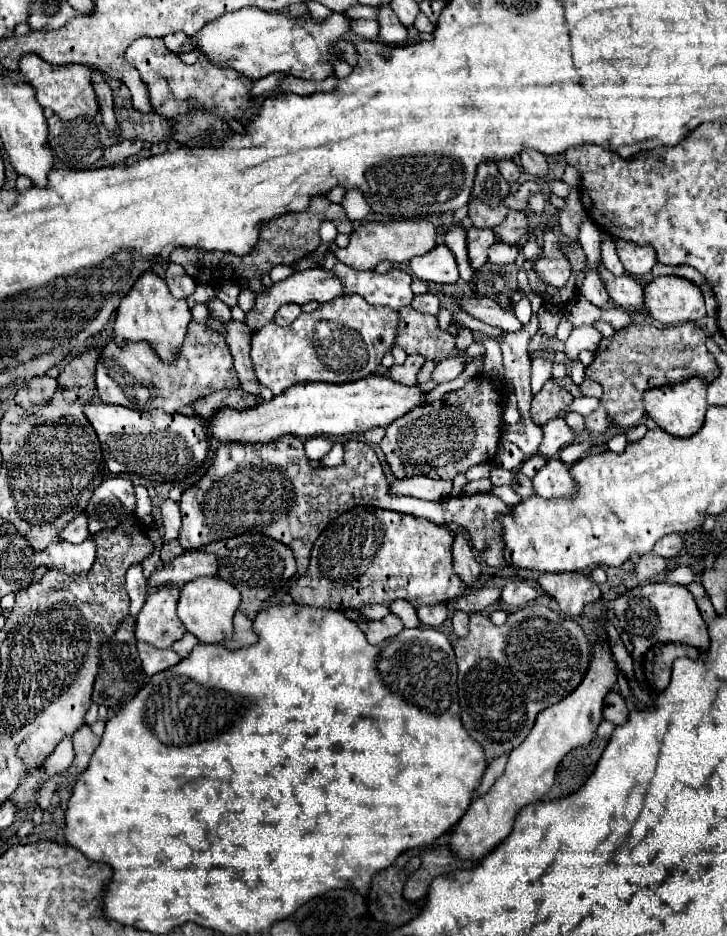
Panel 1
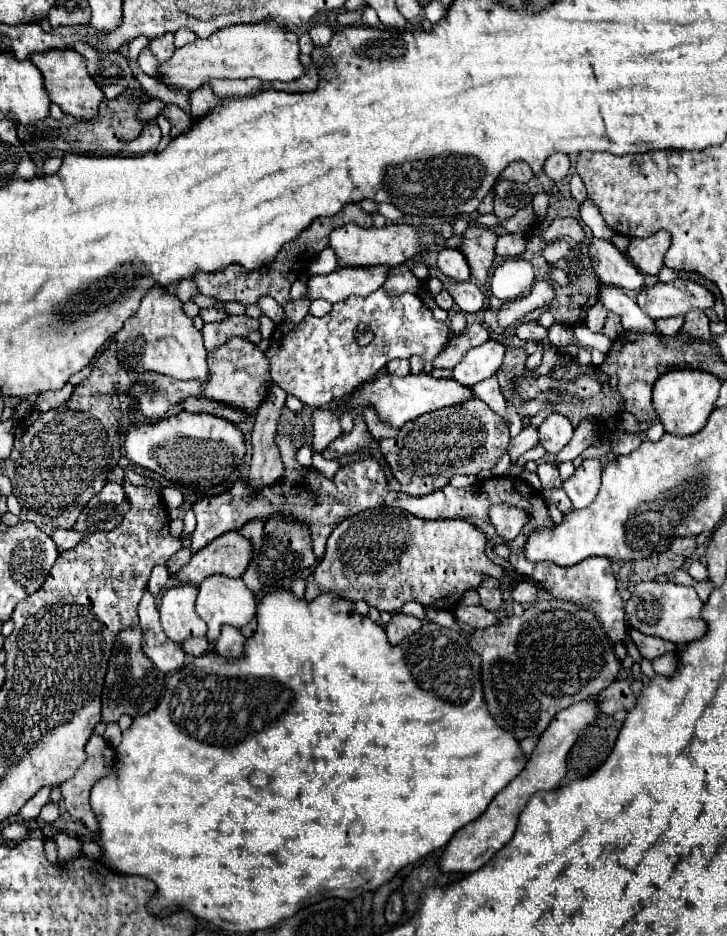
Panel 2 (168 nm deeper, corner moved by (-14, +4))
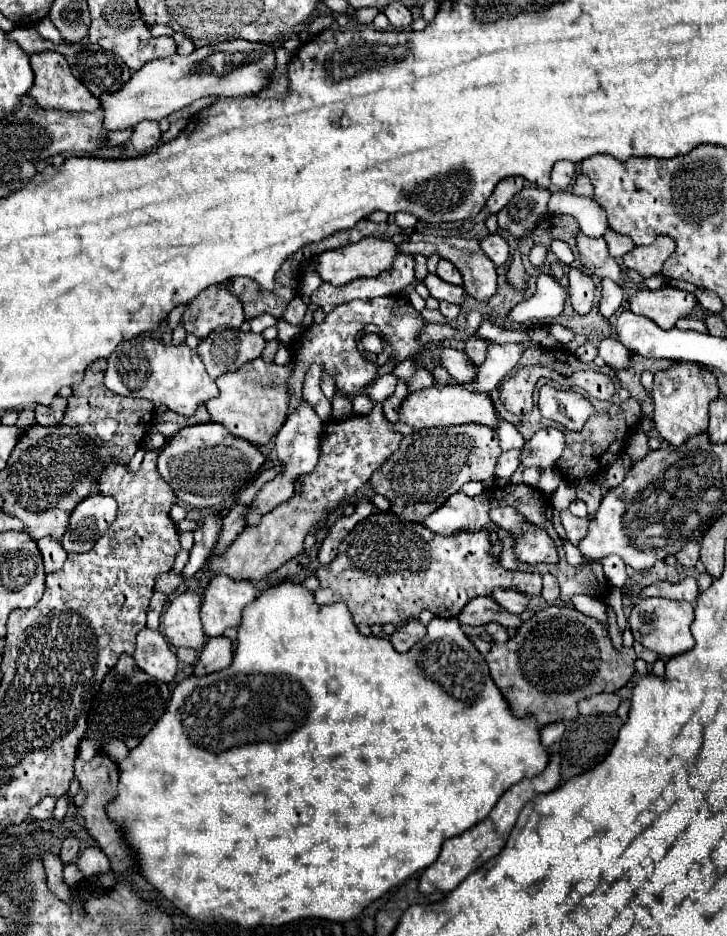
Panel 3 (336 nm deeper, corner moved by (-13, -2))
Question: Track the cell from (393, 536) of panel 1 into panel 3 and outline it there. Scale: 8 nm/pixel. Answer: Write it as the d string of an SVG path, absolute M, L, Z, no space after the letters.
M391 511L371 515L357 523L341 541L337 557L321 565L315 577L319 579L315 601L319 605L343 601L351 609L355 625L399 625L417 619L423 609L429 609L435 617L451 619L473 597L491 595L495 587L519 587L527 595L541 593L539 573L507 571L499 565L491 555L489 531L457 531L443 537L425 529L421 523L401 521Z

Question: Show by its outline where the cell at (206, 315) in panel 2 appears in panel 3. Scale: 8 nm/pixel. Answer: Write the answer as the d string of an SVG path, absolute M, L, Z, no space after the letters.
M213 285L201 291L183 315L183 325L187 333L195 333L201 339L219 325L231 325L239 329L243 321L245 317L239 299L231 295L229 289L223 285Z

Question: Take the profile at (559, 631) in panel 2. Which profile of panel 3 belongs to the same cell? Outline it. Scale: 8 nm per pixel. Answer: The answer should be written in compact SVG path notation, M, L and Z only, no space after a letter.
M551 605L547 609L535 611L529 621L523 621L519 625L517 633L509 641L505 643L491 641L491 651L485 655L491 679L497 683L501 695L509 703L511 713L517 719L533 717L539 729L557 721L575 721L579 717L577 703L581 699L587 699L601 691L613 693L621 689L635 673L633 667L635 659L637 657L633 649L623 647L621 653L617 653L603 625L599 625L595 619L579 613L575 607L569 605Z

